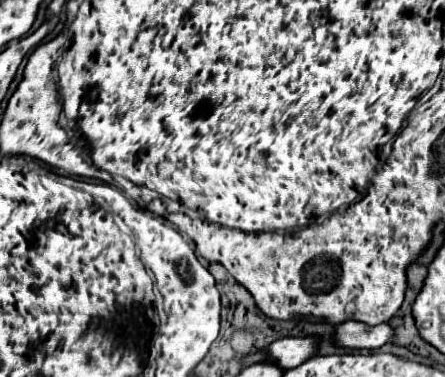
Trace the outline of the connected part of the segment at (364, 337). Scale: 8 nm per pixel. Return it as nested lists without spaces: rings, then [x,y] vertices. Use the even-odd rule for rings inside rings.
[[[345,321],[337,327],[337,343],[349,349],[379,349],[393,335],[395,329],[389,323],[379,323],[369,327],[367,323]]]

